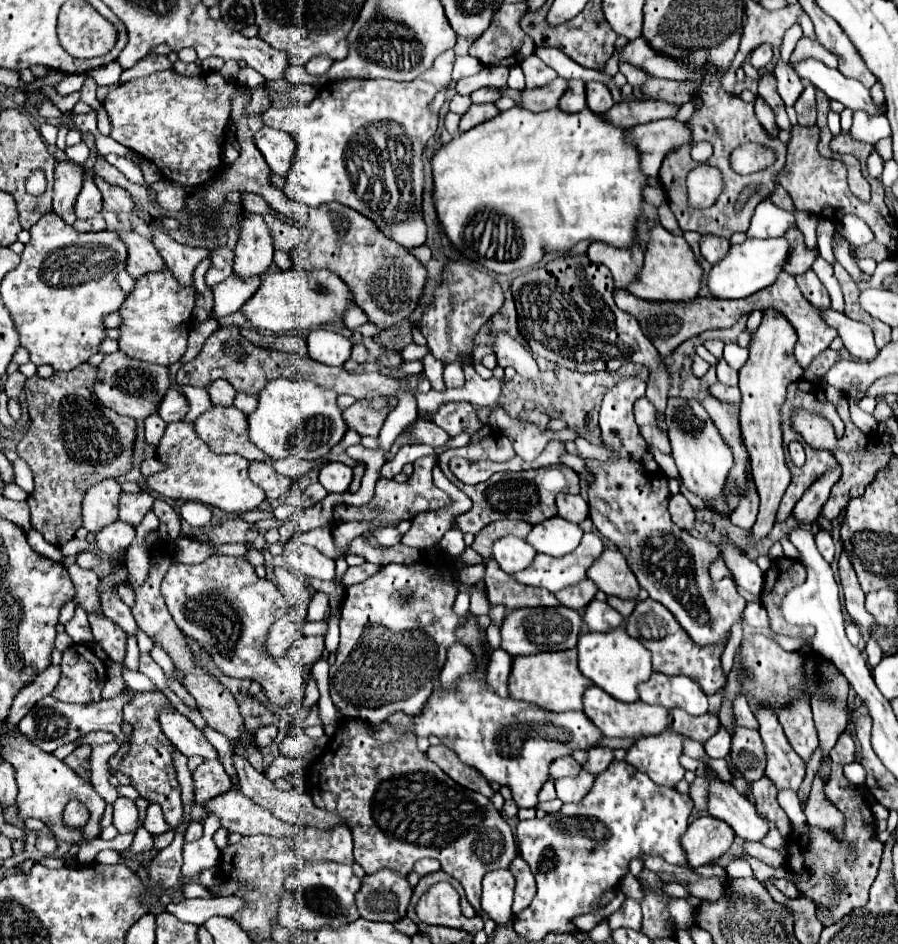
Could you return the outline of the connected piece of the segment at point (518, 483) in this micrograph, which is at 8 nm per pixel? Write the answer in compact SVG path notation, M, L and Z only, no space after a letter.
M564 465L496 475L480 485L464 485L458 481L456 487L460 487L474 503L474 507L468 513L456 517L456 527L462 533L472 533L472 535L480 533L488 523L498 519L520 519L530 525L538 525L540 521L556 515L554 499L558 493L580 493L578 473Z

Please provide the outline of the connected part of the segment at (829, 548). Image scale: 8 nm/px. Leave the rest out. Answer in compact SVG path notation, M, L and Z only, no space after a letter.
M820 529L820 531L816 533L816 545L818 545L820 555L822 555L828 563L832 563L832 559L834 559L834 543L832 543L832 537L830 537L824 529Z

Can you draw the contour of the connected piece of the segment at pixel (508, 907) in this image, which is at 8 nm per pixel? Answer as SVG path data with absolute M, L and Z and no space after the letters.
M510 869L490 871L482 881L482 909L496 925L508 925L512 917L514 875Z

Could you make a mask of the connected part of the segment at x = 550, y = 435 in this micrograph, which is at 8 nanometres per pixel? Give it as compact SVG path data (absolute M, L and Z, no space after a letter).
M500 405L490 409L490 417L488 417L488 425L494 431L504 433L512 445L516 455L520 455L524 461L532 463L540 451L546 447L548 441L552 439L560 439L560 441L574 441L578 435L572 429L560 429L560 431L540 431L540 427L536 427L534 423L528 423L524 419L514 419L510 417Z

